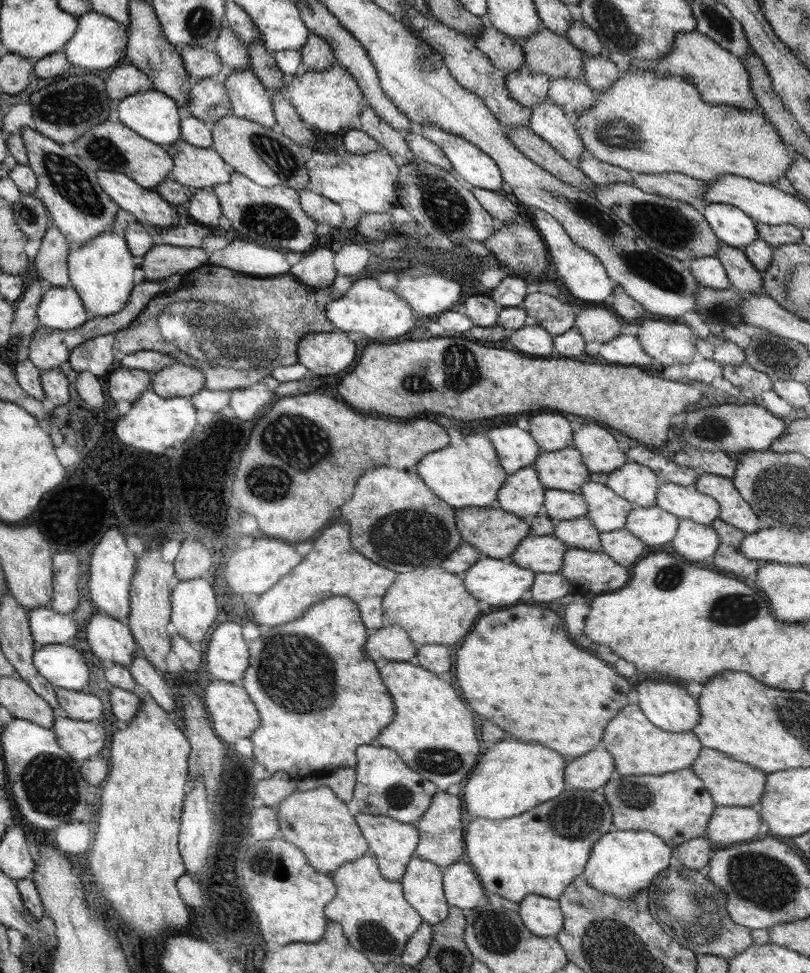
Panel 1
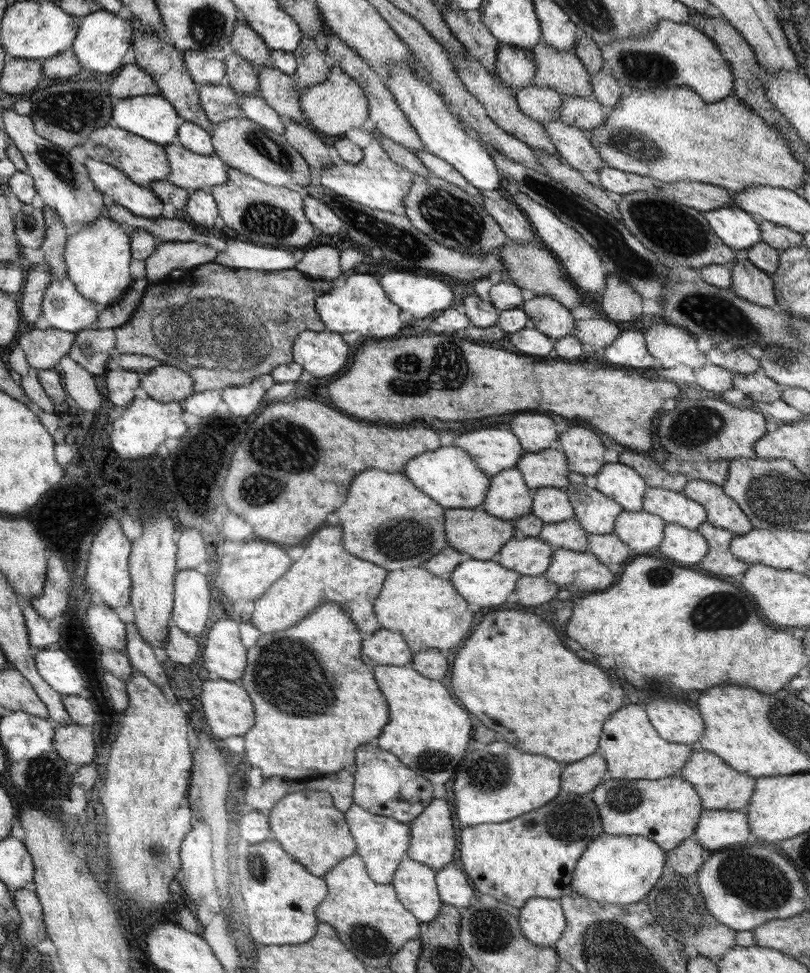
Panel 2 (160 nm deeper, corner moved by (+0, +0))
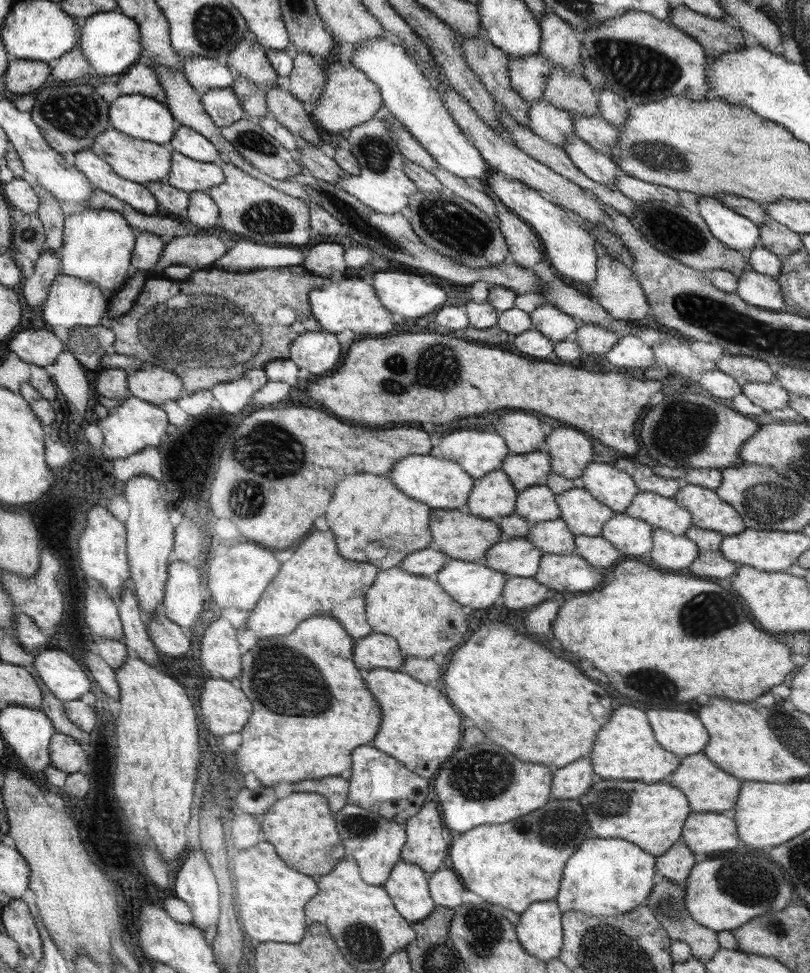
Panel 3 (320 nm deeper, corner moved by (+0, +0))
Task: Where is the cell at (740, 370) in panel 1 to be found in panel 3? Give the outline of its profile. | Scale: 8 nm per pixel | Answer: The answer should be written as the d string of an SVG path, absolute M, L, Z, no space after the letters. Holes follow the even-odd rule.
M746 382L741 384L742 392L756 406L763 408L766 413L772 410L782 410L789 406L790 396L778 383Z

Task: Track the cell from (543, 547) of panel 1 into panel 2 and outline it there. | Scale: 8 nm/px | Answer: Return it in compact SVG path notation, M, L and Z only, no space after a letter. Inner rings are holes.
M515 536L496 555L496 561L524 576L540 576L550 566L554 549L539 537Z

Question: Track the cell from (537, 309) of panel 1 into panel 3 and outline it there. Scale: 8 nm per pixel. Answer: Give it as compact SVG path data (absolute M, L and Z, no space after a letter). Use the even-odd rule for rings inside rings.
M543 303L530 314L533 329L550 341L574 341L579 323L551 303Z

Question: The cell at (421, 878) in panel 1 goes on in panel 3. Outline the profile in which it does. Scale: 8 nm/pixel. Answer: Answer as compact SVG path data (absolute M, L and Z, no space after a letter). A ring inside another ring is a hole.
M399 861L383 886L398 912L411 924L424 921L436 908L429 891L430 873L413 863Z

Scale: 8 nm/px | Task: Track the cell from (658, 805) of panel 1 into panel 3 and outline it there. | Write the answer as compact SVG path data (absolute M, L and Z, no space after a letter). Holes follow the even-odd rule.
M595 772L590 794L584 794L578 798L582 806L586 806L586 818L590 818L590 829L594 831L597 838L618 838L633 842L644 852L652 856L664 854L674 843L680 842L684 821L690 816L690 804L686 795L674 788L668 781L645 783L640 781L614 781L601 779Z

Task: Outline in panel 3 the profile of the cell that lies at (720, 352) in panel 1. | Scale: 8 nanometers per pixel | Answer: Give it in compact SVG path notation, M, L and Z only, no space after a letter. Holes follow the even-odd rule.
M725 354L716 360L715 367L735 378L740 384L775 383L777 378L775 370L772 370L770 365L753 357Z

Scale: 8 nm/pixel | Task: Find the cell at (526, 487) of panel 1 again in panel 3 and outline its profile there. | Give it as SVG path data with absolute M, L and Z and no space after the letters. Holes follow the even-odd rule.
M501 468L475 479L469 494L468 512L480 518L497 520L515 513L519 490Z

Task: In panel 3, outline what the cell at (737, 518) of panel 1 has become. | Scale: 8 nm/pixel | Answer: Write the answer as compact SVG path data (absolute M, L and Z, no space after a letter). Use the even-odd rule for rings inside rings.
M681 484L673 499L691 514L694 527L713 530L723 535L740 534L746 526L738 511L724 502L715 490L694 484Z

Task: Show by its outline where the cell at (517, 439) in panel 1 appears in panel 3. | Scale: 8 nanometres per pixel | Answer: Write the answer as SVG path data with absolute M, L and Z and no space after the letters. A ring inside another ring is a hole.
M458 430L446 434L434 446L434 458L458 463L472 478L479 479L498 470L510 454L502 435L480 430Z

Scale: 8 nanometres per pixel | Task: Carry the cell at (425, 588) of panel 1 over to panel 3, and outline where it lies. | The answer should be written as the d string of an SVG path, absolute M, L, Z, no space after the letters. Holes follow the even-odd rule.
M399 566L380 570L376 582L365 594L365 603L365 613L373 632L396 638L405 659L448 654L468 632L462 604L456 602L436 580L408 574Z

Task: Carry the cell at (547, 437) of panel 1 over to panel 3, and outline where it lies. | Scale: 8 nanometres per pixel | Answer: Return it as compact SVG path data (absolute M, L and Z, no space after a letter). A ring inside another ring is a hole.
M508 412L500 420L502 420L501 426L496 426L497 433L505 438L505 443L511 454L530 454L531 452L543 450L548 434L542 430L543 424L540 424L537 417L530 416L526 412Z

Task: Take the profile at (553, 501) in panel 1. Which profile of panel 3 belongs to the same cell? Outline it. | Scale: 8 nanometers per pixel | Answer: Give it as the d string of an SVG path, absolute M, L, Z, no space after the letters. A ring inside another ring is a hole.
M536 485L519 491L515 513L535 524L560 519L561 507L558 506L556 494L549 487Z

